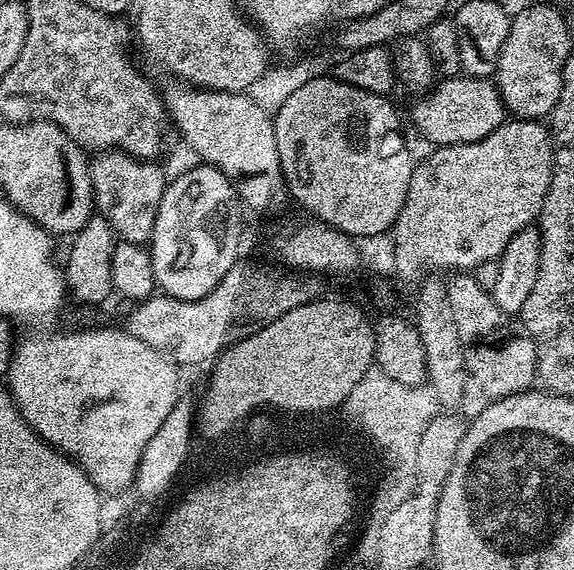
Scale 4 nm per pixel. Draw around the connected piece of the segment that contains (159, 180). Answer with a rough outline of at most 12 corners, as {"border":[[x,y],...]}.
{"border":[[122,150],[90,161],[93,205],[120,241],[150,241],[165,170]]}

